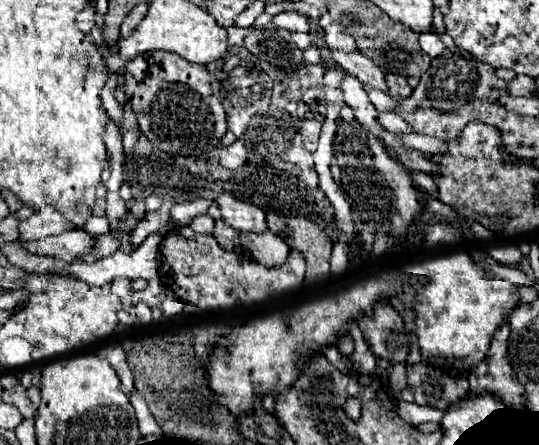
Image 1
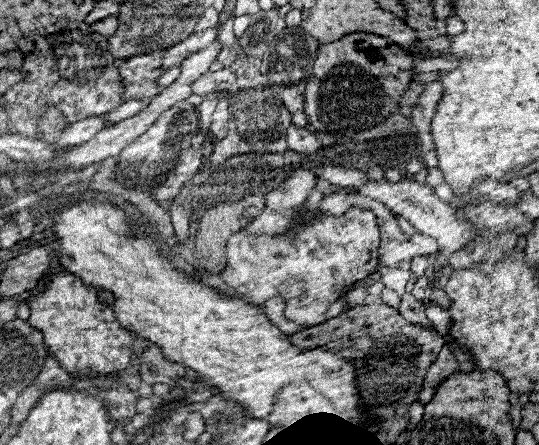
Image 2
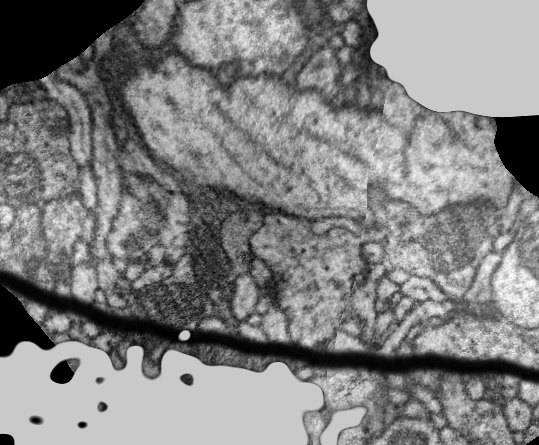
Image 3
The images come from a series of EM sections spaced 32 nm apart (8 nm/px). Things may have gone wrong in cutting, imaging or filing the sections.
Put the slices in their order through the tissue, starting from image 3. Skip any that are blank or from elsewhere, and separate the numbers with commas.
3, 2, 1

